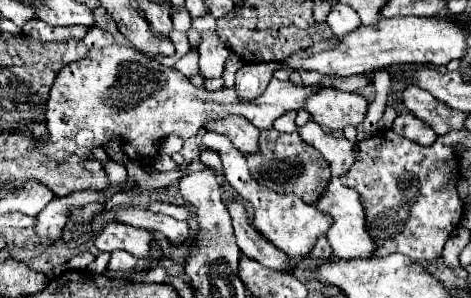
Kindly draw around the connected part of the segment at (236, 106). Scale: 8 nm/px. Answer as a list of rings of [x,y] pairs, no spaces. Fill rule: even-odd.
[[[112,44],[106,48],[92,48],[86,58],[64,66],[56,76],[46,102],[48,134],[36,150],[50,160],[66,160],[72,154],[94,158],[92,152],[96,148],[116,138],[122,154],[146,168],[146,164],[154,164],[162,142],[172,134],[188,140],[198,134],[206,120],[228,114],[246,116],[256,128],[266,130],[288,110],[300,110],[306,96],[320,90],[322,86],[318,84],[298,86],[290,80],[282,82],[274,78],[258,100],[242,102],[232,88],[218,92],[194,88],[176,68],[150,60],[132,46]]]

